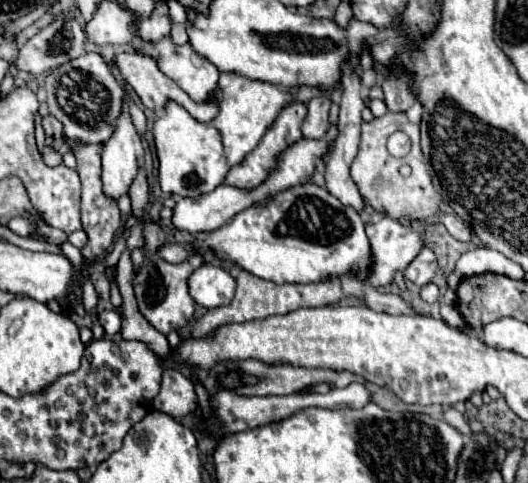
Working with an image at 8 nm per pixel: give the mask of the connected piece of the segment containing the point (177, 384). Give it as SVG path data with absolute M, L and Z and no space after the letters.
M166 369L162 375L160 393L154 397L152 407L176 419L194 413L198 409L194 383L188 377L184 377L178 369Z

